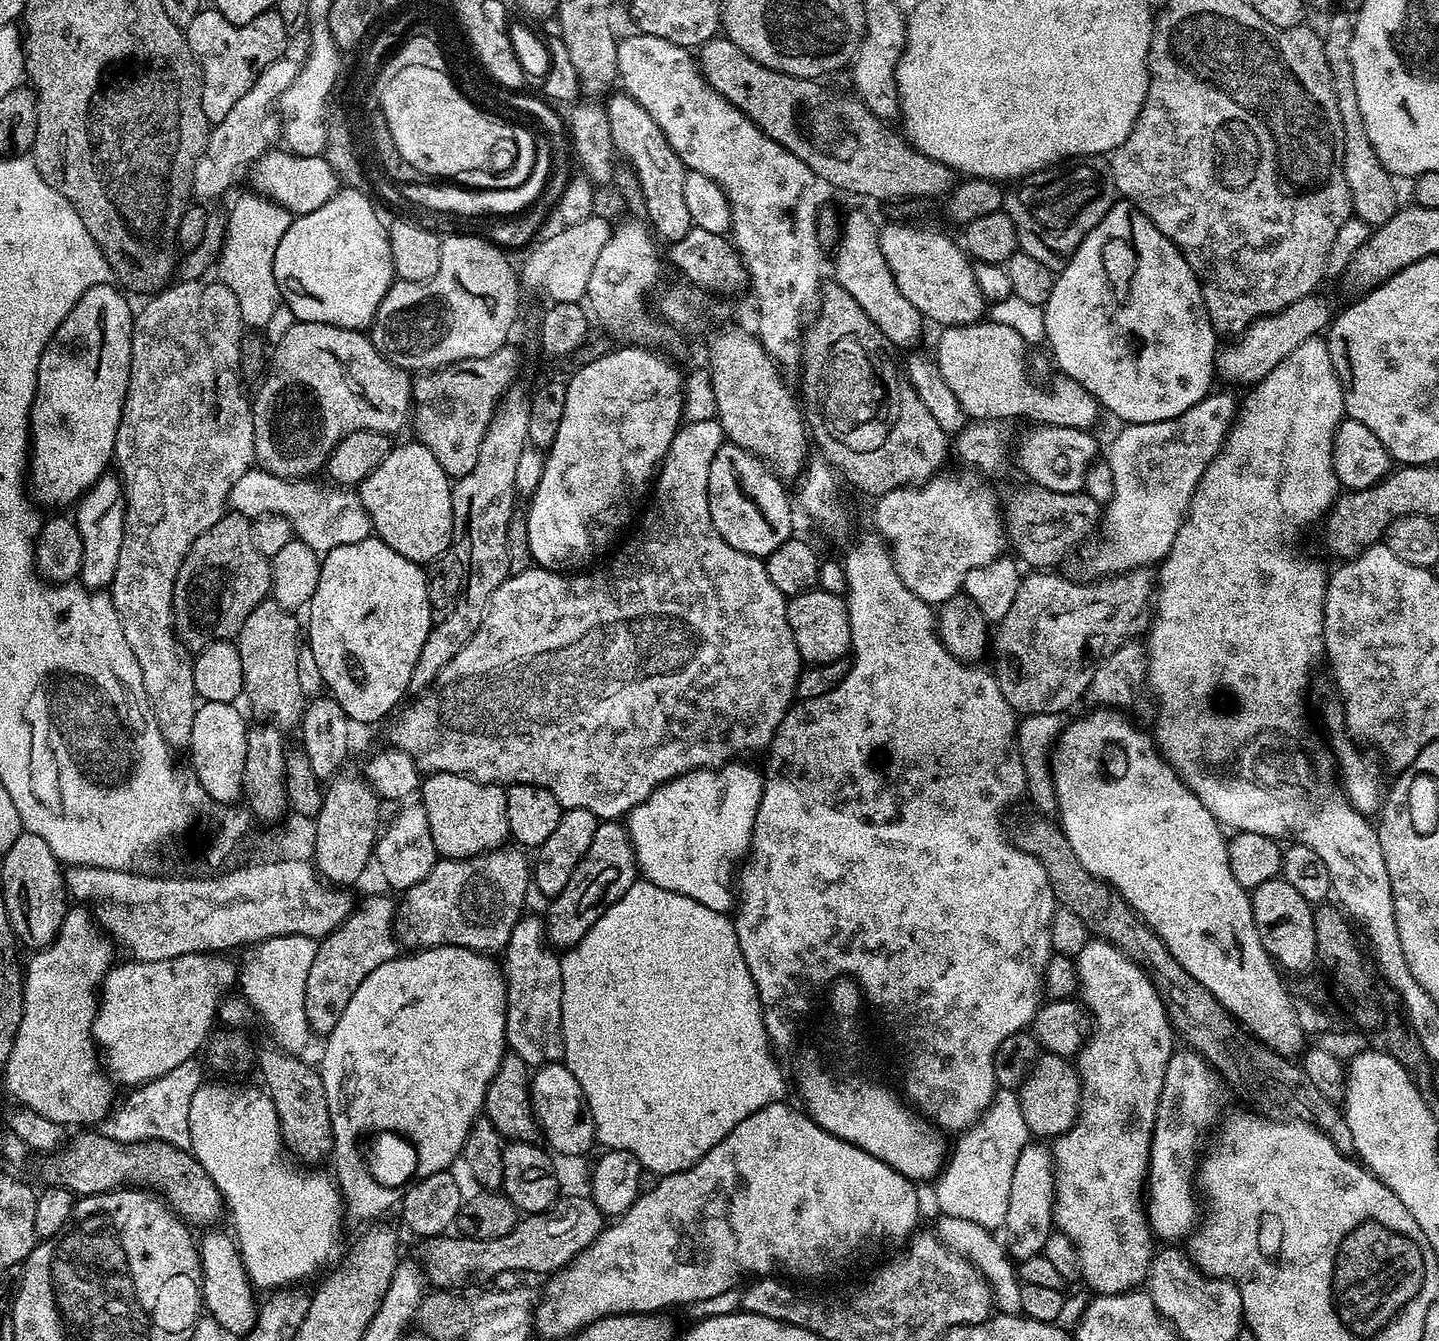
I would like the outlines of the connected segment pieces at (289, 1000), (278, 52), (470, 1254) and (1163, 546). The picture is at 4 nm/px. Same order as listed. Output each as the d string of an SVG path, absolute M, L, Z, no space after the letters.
M280 935L280 936L271 936L265 940L257 941L255 944L251 945L245 952L247 952L243 958L240 958L240 963L238 966L238 984L241 995L247 1001L249 1007L256 1013L258 1012L259 1016L262 1018L263 1022L266 1024L271 1036L274 1038L273 1043L280 1048L281 1051L287 1052L288 1055L299 1055L303 1053L308 1038L312 1036L311 1028L308 1025L308 1019L306 1018L305 1012L305 990L306 990L306 979L307 975L310 972L310 966L313 965L314 954L316 953L317 941L310 936L306 935Z
M204 6L194 14L186 26L190 50L200 66L202 80L202 110L209 125L215 126L234 110L234 105L242 99L242 94L254 86L258 74L266 70L285 55L288 48L290 25L282 22L279 11L263 12L245 24L231 24L215 7Z
M589 1197L560 1198L544 1212L533 1212L517 1219L514 1230L510 1230L510 1234L502 1234L502 1238L469 1240L457 1238L452 1234L431 1237L425 1243L428 1245L424 1248L424 1268L436 1286L456 1284L459 1280L466 1279L471 1272L478 1271L479 1268L484 1272L544 1272L543 1274L551 1274L559 1272L579 1252L589 1248L600 1237L605 1227L606 1217L604 1213L598 1210L598 1206Z
M1216 392L1204 397L1190 410L1162 422L1149 424L1128 424L1112 440L1106 459L1114 474L1114 494L1102 512L1104 541L1089 558L1088 564L1097 572L1097 577L1107 578L1113 574L1130 572L1134 568L1159 565L1184 521L1188 503L1202 478L1206 466L1220 452L1224 437L1228 435L1230 421L1238 411L1238 400L1228 392Z

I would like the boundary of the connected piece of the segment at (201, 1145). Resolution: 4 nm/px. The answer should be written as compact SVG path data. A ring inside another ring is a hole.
M204 1082L190 1101L189 1138L190 1151L204 1167L206 1174L218 1186L224 1198L227 1215L232 1215L232 1228L240 1260L253 1285L261 1284L268 1290L284 1290L303 1276L312 1276L320 1264L328 1260L332 1243L336 1240L336 1223L342 1216L342 1197L333 1177L324 1172L295 1172L280 1157L282 1141L280 1123L274 1102L267 1091L256 1088L239 1088L239 1083L210 1084Z

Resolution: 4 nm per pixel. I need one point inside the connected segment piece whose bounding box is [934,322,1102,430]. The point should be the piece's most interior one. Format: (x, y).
(983, 364)

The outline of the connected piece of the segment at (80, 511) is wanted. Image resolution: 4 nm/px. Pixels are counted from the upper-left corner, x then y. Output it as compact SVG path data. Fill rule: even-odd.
M116 474L98 477L75 505L74 521L82 538L82 560L78 576L83 587L89 590L107 589L114 578L124 537L124 505L124 485Z

